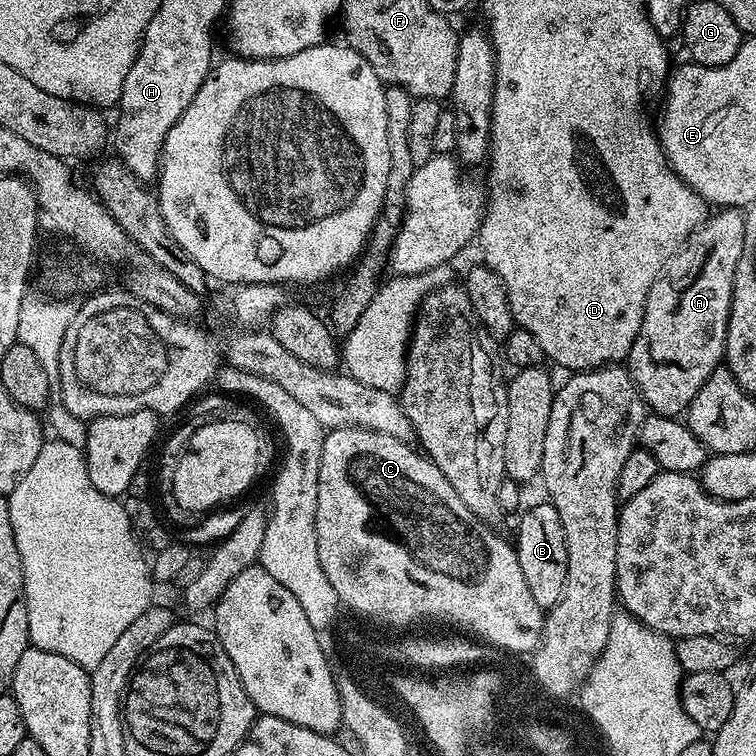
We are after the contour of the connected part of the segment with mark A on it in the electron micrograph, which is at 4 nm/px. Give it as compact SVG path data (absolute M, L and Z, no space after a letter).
M726 208L717 213L717 216L716 213L709 215L689 234L687 242L680 245L679 252L664 267L663 274L656 279L654 286L650 286L638 338L634 338L634 346L628 352L626 367L632 373L640 397L653 413L662 416L679 417L714 370L721 367L724 358L734 274L738 258L742 258L745 213L738 208Z

